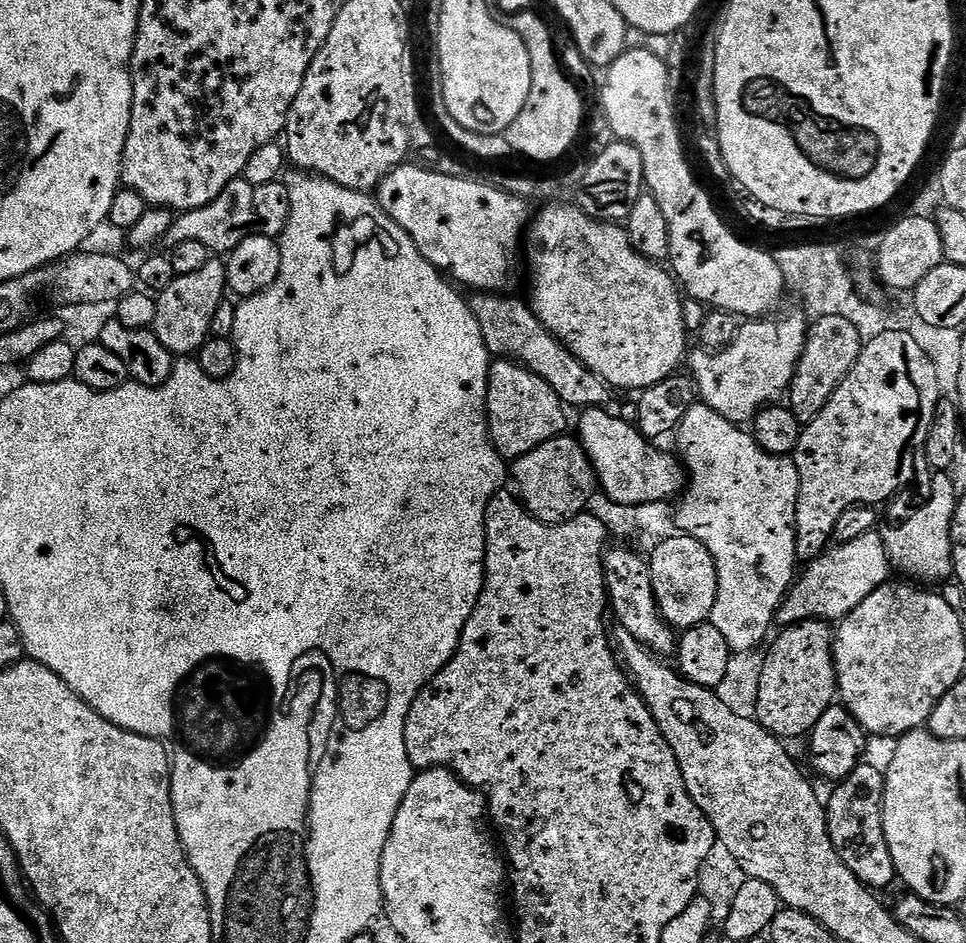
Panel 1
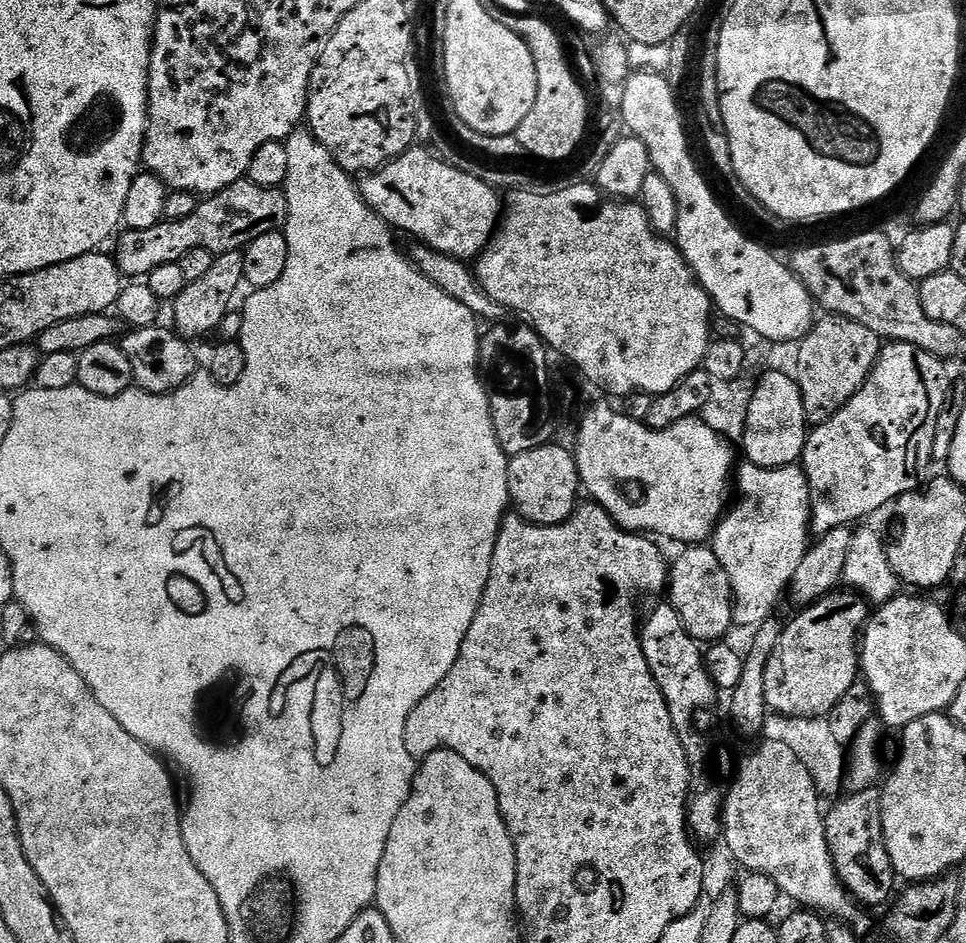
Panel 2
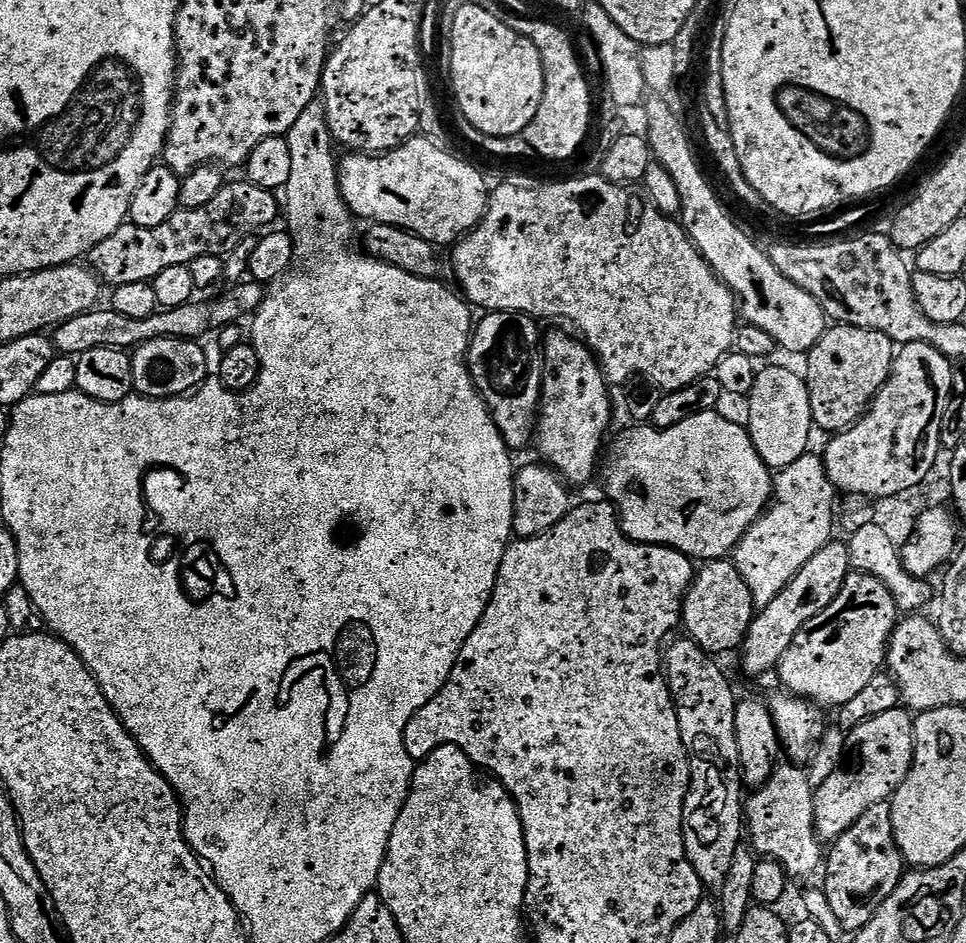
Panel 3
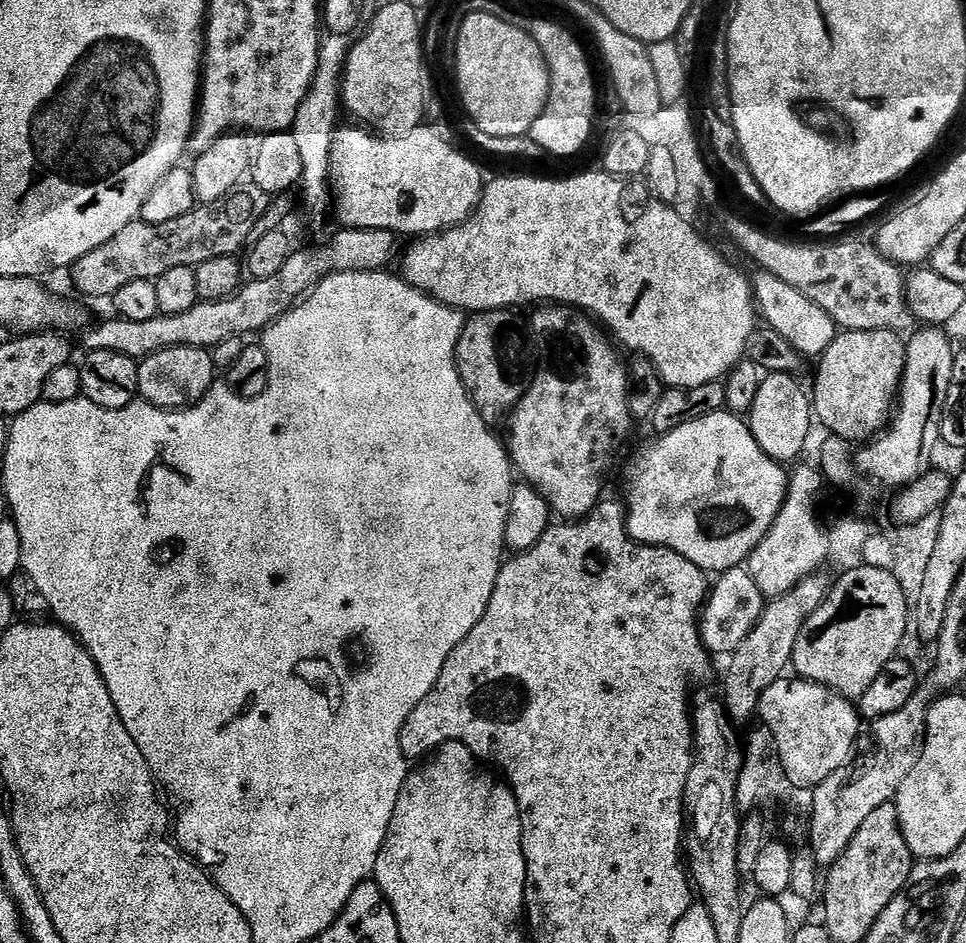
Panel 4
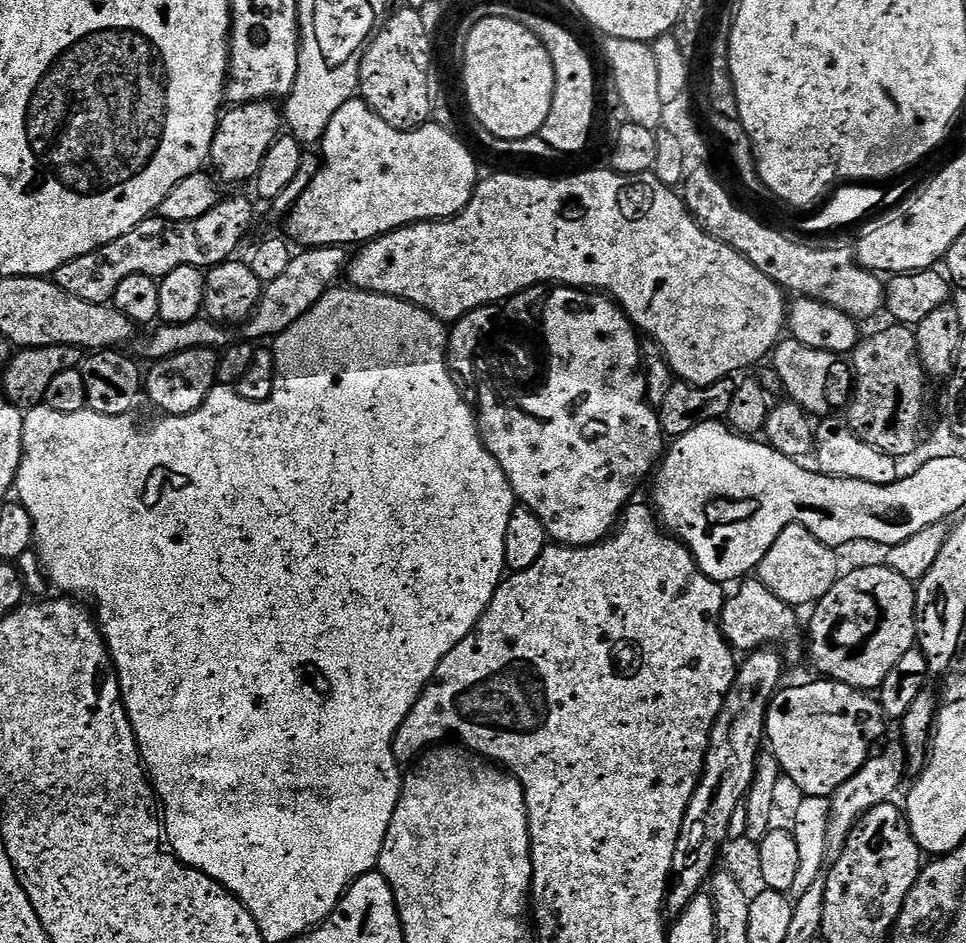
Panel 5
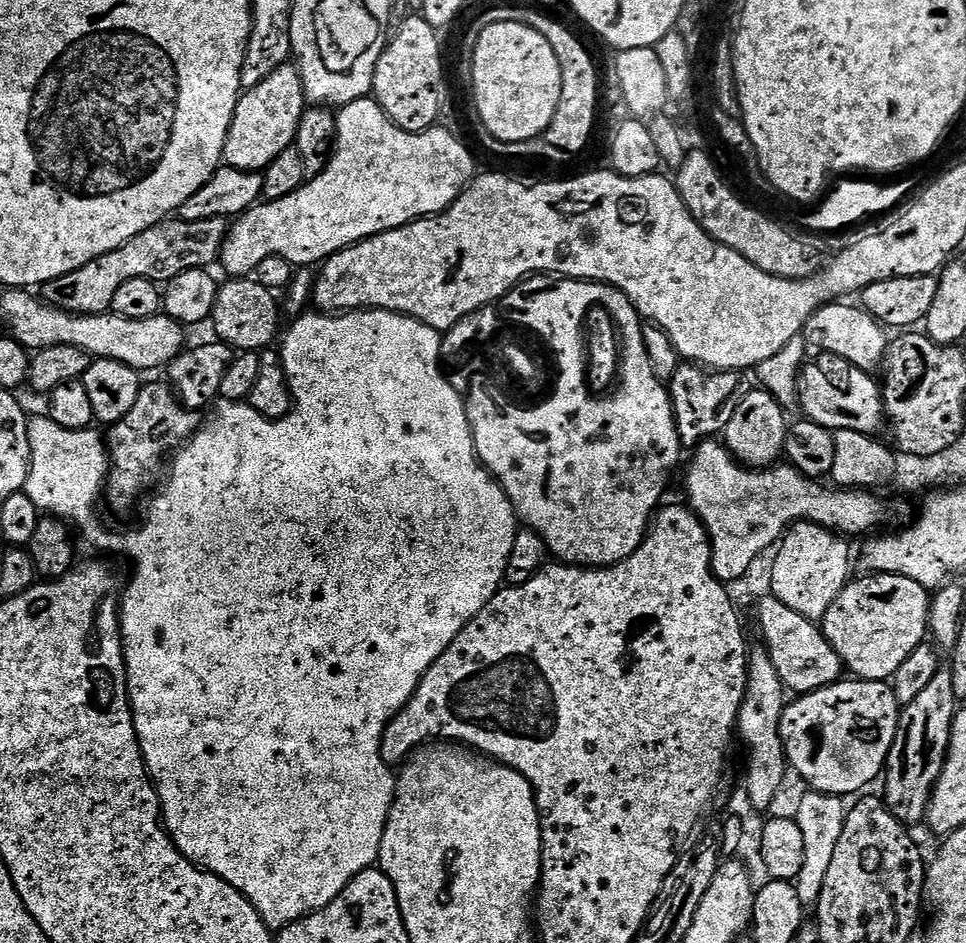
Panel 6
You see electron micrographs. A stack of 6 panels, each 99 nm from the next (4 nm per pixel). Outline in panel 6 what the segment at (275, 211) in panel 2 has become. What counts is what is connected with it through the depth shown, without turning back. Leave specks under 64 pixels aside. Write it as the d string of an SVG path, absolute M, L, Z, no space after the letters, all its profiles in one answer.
M222 216L205 220L163 220L158 226L150 226L150 230L142 230L138 238L130 238L130 242L118 246L118 250L110 250L110 254L102 254L102 258L94 258L94 262L86 262L79 270L62 274L62 278L43 285L43 299L64 312L76 312L79 316L109 311L118 286L130 282L130 278L167 282L186 270L211 269L220 259L229 227L229 221Z

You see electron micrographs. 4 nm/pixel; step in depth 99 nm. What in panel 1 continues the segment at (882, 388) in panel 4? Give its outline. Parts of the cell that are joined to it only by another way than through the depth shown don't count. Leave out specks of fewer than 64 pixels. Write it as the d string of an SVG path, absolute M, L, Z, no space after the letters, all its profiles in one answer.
M818 318L809 327L808 339L804 341L800 361L786 393L787 407L791 408L800 425L808 425L820 413L822 406L826 406L834 390L843 382L846 374L850 374L854 362L858 362L865 343L866 340L860 336L857 327L847 318Z

